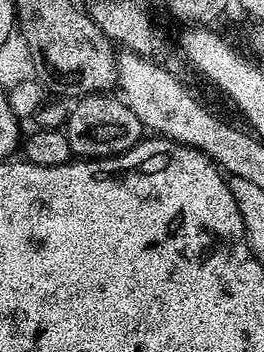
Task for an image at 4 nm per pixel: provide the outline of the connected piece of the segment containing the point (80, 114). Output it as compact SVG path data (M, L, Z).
M103 93L101 95L84 95L77 100L78 103L73 108L69 108L65 133L68 137L68 145L71 152L78 157L119 157L125 151L130 151L144 136L144 128L140 117L136 117L136 113L132 113L132 109L128 109L125 99L114 93Z

